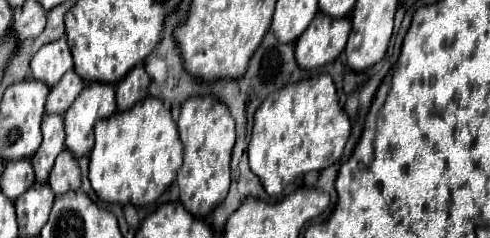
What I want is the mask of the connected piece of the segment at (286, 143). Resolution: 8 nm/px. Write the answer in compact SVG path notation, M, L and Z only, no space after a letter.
M330 75L286 85L264 99L254 115L254 129L248 147L250 169L256 173L268 195L278 197L300 175L326 169L336 163L350 137L350 117L338 103Z

